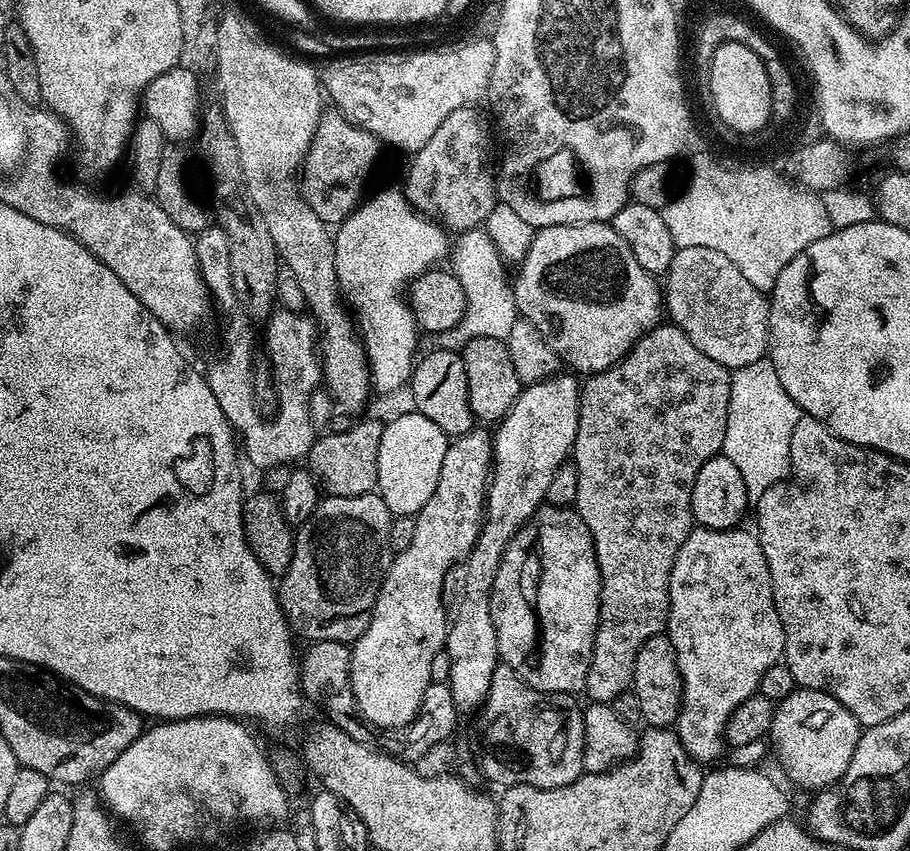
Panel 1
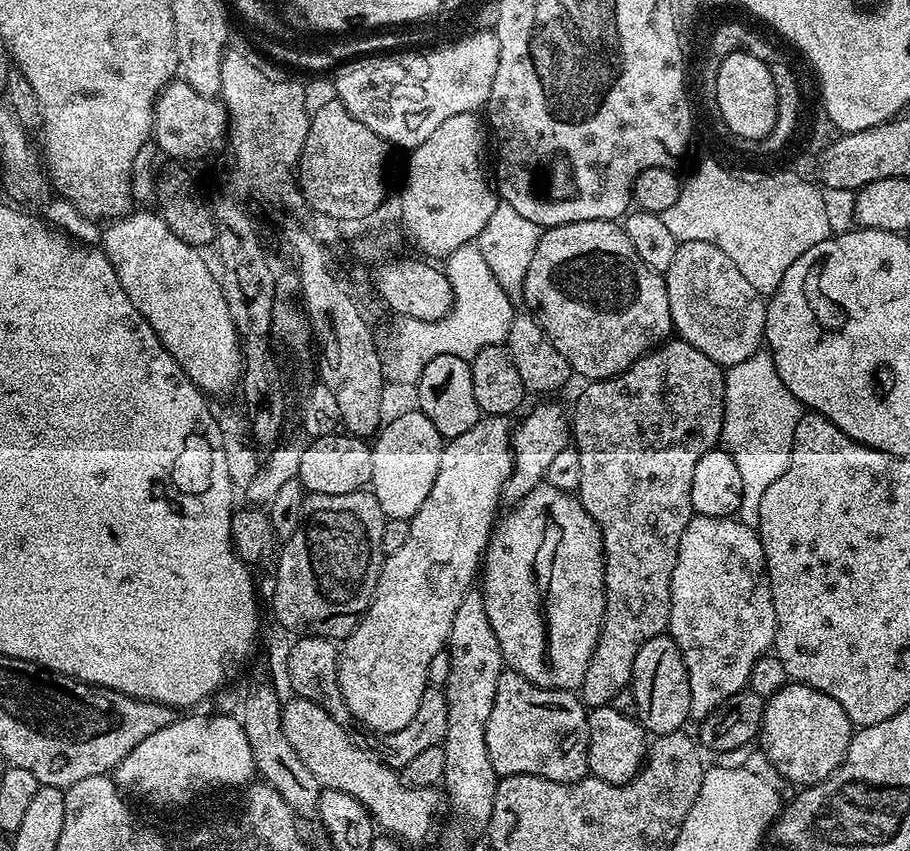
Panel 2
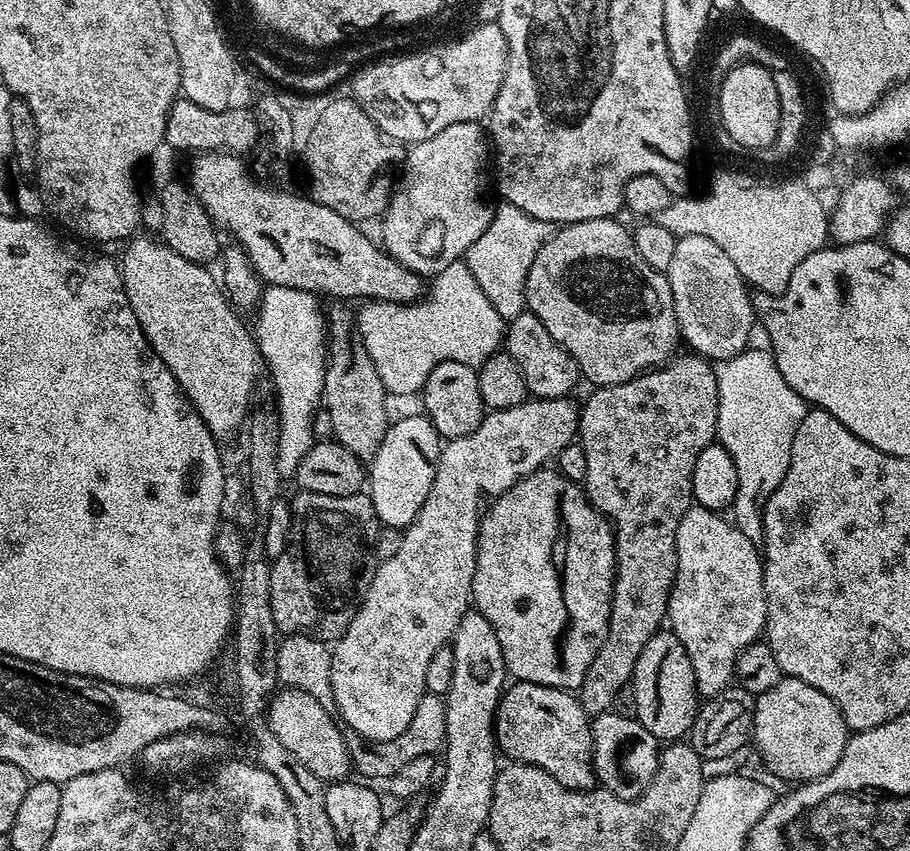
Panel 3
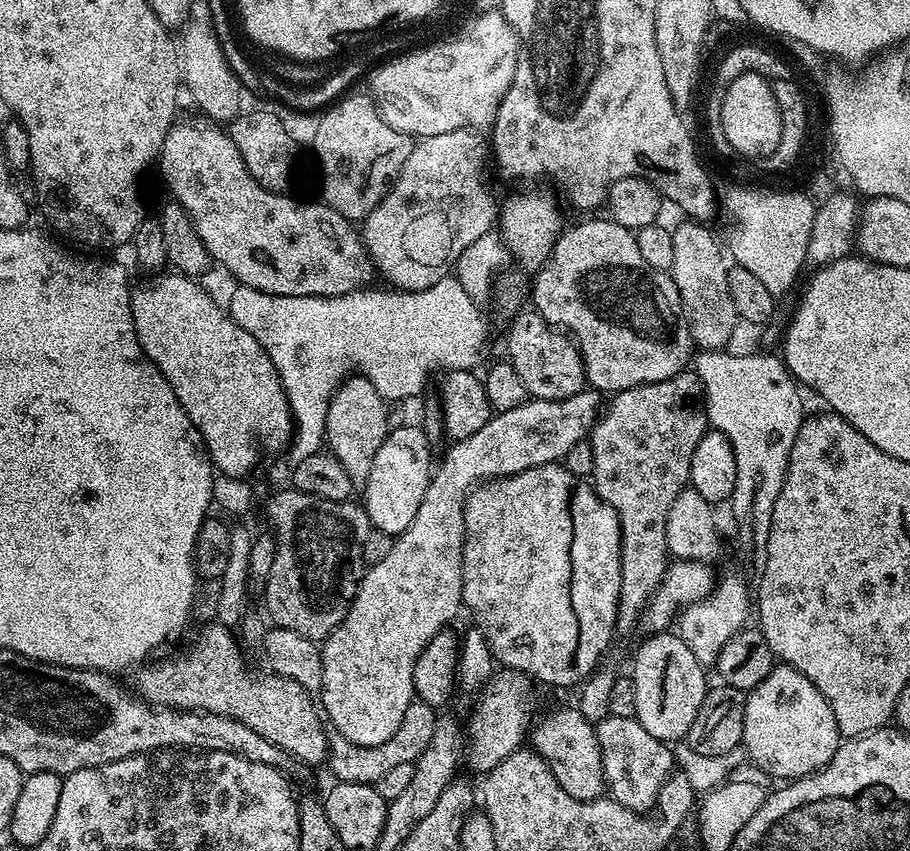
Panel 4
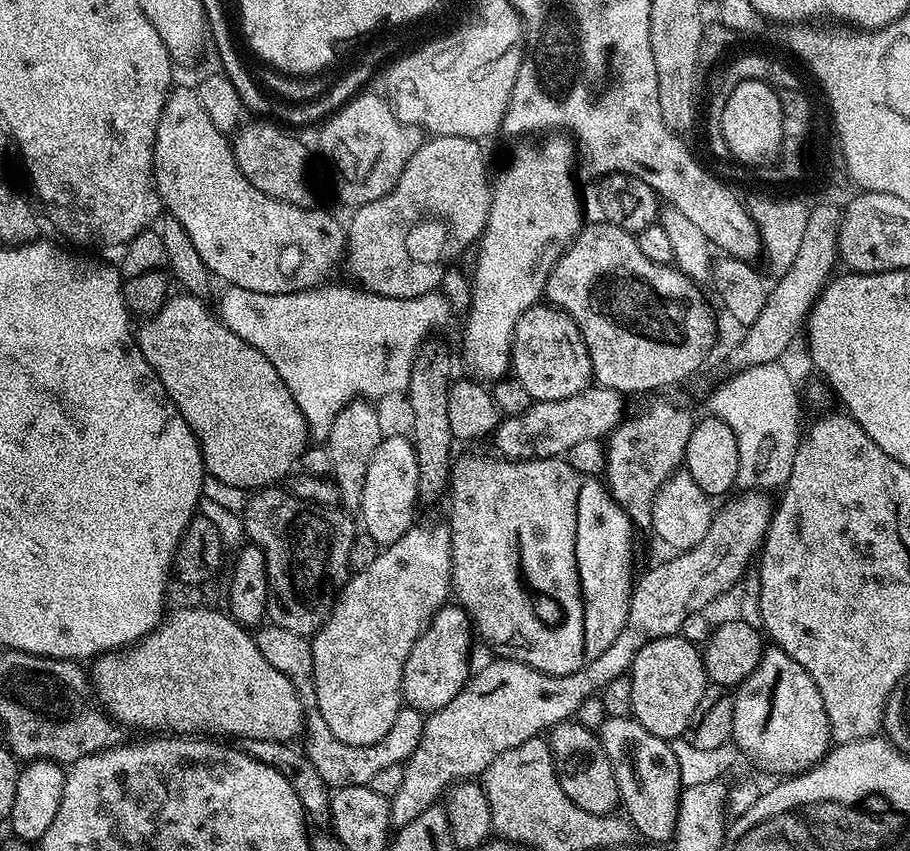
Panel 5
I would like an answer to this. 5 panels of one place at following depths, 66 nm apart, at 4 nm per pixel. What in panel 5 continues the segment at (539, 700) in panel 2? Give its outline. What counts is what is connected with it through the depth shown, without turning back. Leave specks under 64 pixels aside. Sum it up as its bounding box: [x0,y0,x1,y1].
[547,722,620,816]

